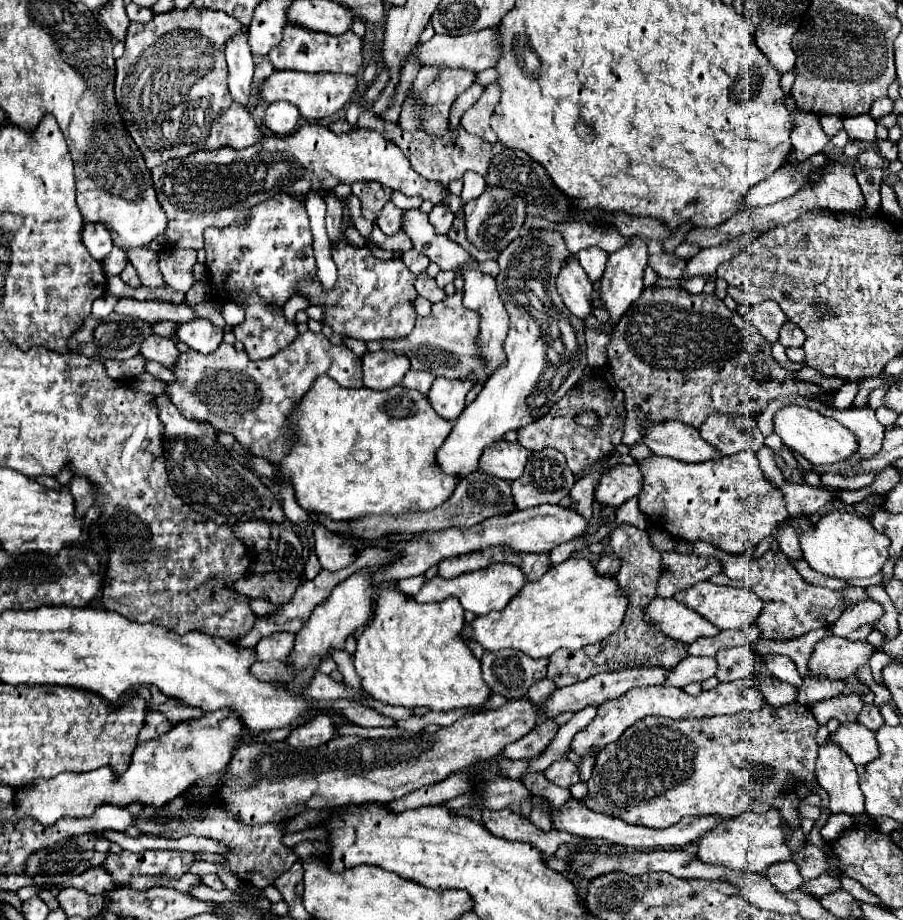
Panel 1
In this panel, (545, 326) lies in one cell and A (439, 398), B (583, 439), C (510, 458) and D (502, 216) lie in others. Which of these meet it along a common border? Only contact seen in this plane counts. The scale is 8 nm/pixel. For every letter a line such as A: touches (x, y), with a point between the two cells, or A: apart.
A: touches (462, 412)
B: touches (556, 402)
C: touches (485, 449)
D: touches (511, 241)

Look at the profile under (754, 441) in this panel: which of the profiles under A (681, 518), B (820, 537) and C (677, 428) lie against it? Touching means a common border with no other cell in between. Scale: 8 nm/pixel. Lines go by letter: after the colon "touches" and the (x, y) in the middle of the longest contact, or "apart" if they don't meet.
A: touches (739, 451)
B: apart
C: touches (710, 443)

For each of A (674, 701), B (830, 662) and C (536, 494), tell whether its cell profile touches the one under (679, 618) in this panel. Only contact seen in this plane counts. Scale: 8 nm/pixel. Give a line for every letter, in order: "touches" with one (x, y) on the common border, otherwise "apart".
A: apart
B: apart
C: apart

